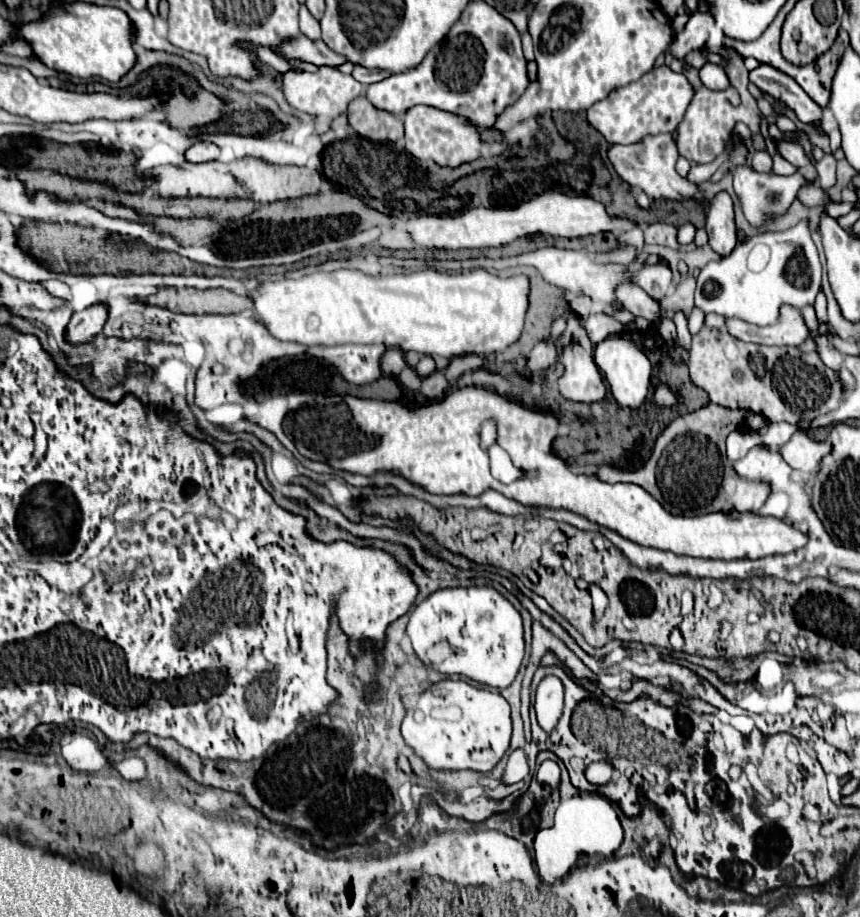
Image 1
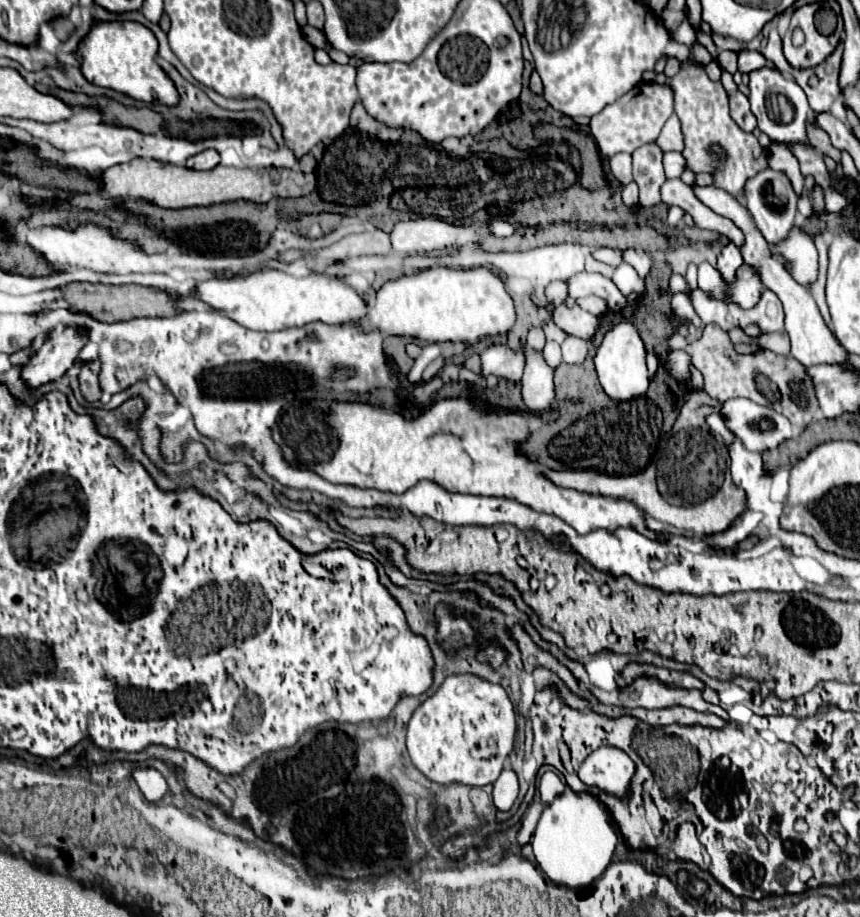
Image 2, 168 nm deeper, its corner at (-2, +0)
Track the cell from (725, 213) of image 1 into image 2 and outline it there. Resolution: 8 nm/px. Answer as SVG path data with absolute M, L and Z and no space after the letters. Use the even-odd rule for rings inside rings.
M729 243L721 249L719 257L717 257L717 271L721 273L721 279L725 283L733 283L735 281L735 273L737 269L743 265L743 257L741 257L741 251Z

